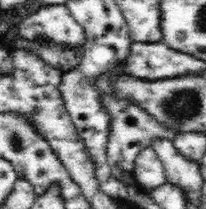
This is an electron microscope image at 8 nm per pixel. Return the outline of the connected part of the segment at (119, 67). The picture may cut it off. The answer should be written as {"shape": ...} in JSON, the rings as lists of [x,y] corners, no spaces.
{"shape":[[[125,61],[110,68],[108,72],[99,76],[96,81],[98,91],[102,92],[102,97],[104,97],[104,107],[111,116],[107,159],[114,178],[121,180],[124,184],[136,184],[137,180],[132,172],[135,160],[142,148],[150,147],[152,138],[169,138],[173,140],[180,132],[174,130],[168,124],[162,124],[160,120],[157,120],[156,116],[153,116],[153,113],[150,113],[144,106],[138,105],[138,102],[134,101],[132,97],[119,96],[116,82],[118,75],[130,75],[129,72],[125,72]]]}

